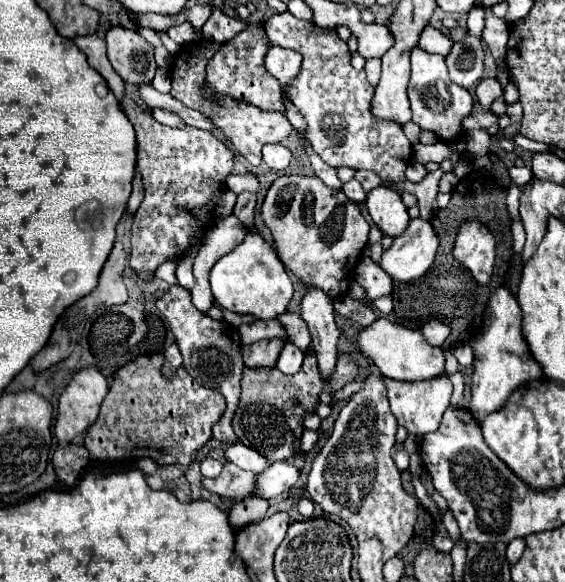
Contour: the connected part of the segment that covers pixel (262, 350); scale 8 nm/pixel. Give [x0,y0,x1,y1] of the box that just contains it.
[242,337,284,367]

